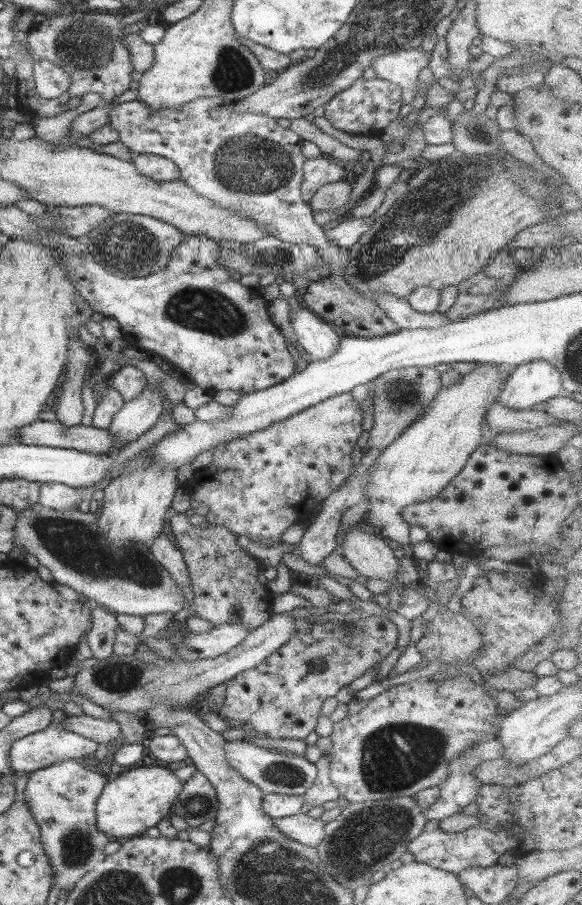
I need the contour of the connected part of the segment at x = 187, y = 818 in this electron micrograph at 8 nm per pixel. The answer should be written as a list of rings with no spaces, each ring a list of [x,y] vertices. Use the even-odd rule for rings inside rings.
[[[195,771],[182,784],[169,812],[182,819],[189,828],[196,828],[204,822],[214,820],[217,809],[214,788],[205,776]]]

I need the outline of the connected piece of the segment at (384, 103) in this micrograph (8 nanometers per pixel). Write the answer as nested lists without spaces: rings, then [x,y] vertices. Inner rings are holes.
[[[373,77],[372,80],[357,78],[347,90],[335,94],[324,106],[323,117],[331,127],[349,135],[380,135],[385,126],[391,124],[401,108],[402,89],[388,81]]]

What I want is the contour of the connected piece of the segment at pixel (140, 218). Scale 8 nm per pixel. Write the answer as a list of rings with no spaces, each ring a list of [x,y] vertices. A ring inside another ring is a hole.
[[[126,213],[113,214],[85,235],[89,238],[86,255],[119,278],[137,278],[161,270],[180,241],[180,232],[174,226],[150,216]]]

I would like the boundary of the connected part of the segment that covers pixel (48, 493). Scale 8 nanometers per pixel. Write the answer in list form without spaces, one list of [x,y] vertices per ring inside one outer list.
[[[51,481],[44,482],[39,485],[38,503],[47,510],[66,511],[77,508],[82,500],[91,499],[94,491],[92,486],[73,488]]]

